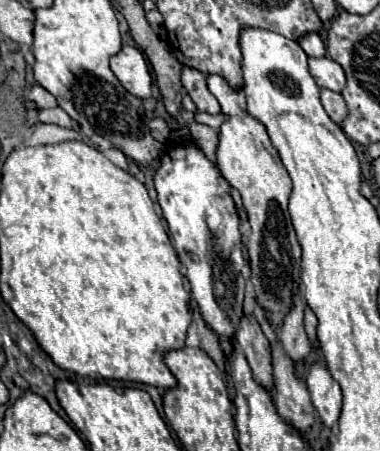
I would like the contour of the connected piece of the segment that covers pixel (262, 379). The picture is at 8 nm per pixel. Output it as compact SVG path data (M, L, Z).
M242 316L240 326L236 328L236 342L240 352L248 358L252 374L258 384L272 390L272 354L270 354L270 342L260 330L260 324L256 318Z

